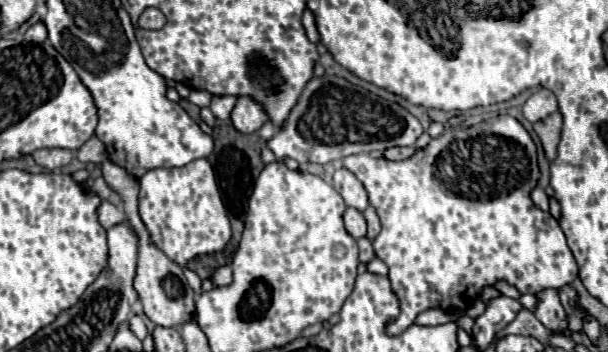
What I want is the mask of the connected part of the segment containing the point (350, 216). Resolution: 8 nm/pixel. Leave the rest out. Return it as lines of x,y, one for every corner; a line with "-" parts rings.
347,208
345,210
345,230
353,236
353,238
363,238
367,234
367,222
363,218
363,214
355,208

